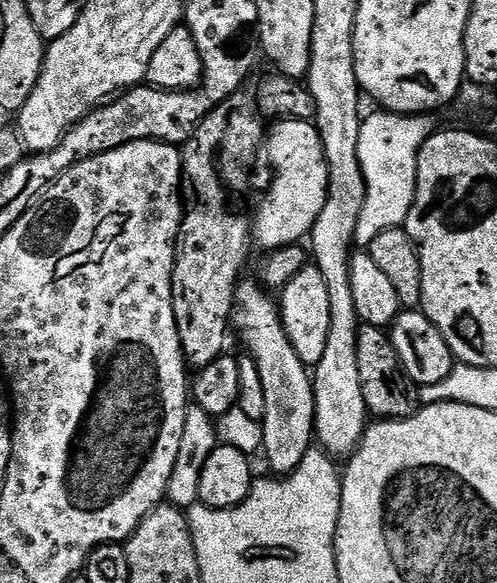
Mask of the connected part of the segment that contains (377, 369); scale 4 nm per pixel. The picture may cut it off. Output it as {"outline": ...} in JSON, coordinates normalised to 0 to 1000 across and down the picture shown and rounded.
{"outline":[[[728,556],[720,566],[724,669],[732,669],[738,708],[761,720],[811,720],[841,708],[843,660],[809,633],[783,575],[771,564]]]}

